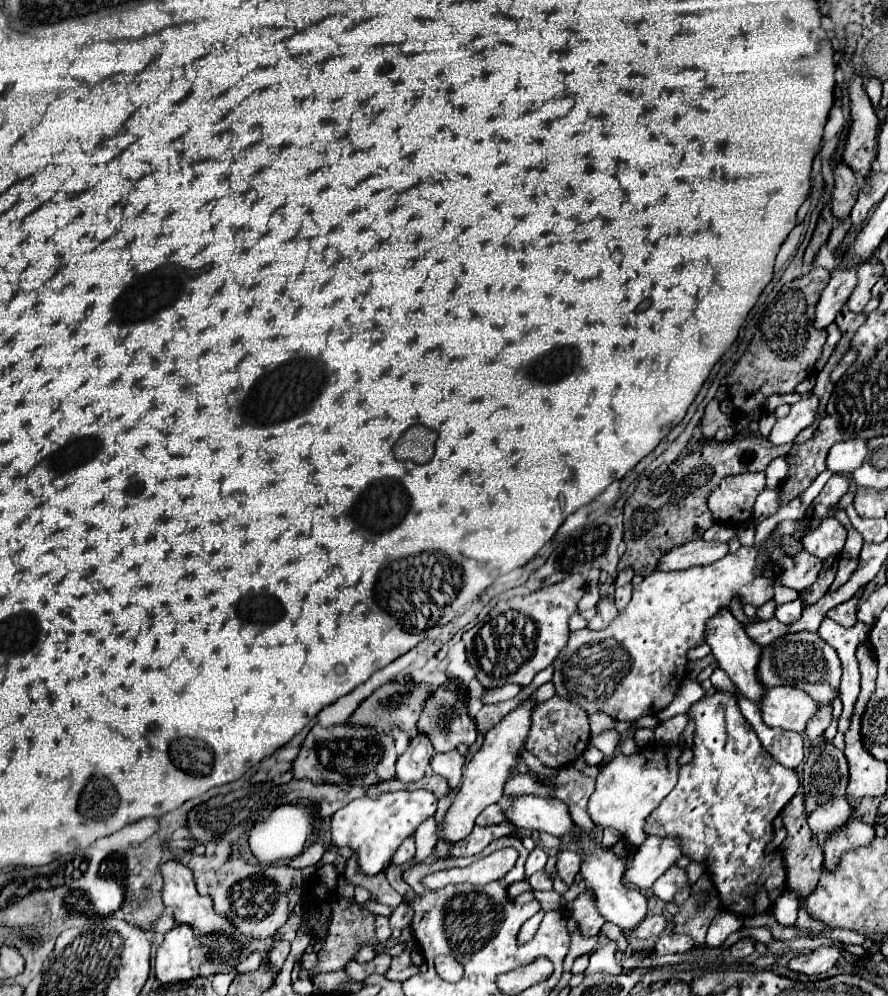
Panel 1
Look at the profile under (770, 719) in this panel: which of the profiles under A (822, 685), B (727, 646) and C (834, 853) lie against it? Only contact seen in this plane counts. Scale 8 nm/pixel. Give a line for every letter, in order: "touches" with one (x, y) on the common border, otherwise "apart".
A: touches (797, 688)
B: touches (761, 697)
C: apart

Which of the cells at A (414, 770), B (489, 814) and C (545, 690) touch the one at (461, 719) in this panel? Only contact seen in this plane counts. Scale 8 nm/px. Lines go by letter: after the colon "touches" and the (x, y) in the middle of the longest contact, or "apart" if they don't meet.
A: touches (429, 740)
B: apart
C: apart

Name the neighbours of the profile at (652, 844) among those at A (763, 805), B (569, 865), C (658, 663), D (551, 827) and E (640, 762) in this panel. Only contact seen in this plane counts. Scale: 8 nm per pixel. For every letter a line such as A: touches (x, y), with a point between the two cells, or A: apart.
A: touches (669, 835)
B: apart
C: apart
D: apart
E: touches (642, 844)

